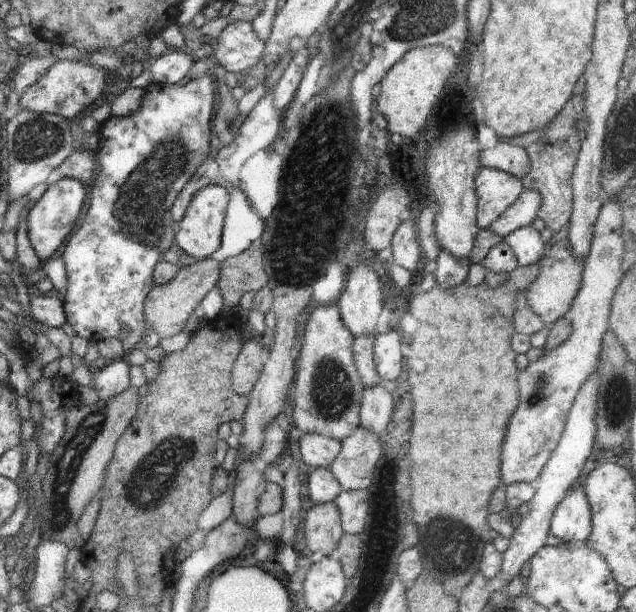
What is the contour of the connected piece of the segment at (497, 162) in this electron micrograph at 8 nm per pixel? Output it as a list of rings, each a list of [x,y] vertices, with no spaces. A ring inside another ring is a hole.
[[[499,141],[493,149],[481,151],[479,159],[481,167],[503,171],[517,179],[523,179],[531,171],[527,151],[503,141]]]

